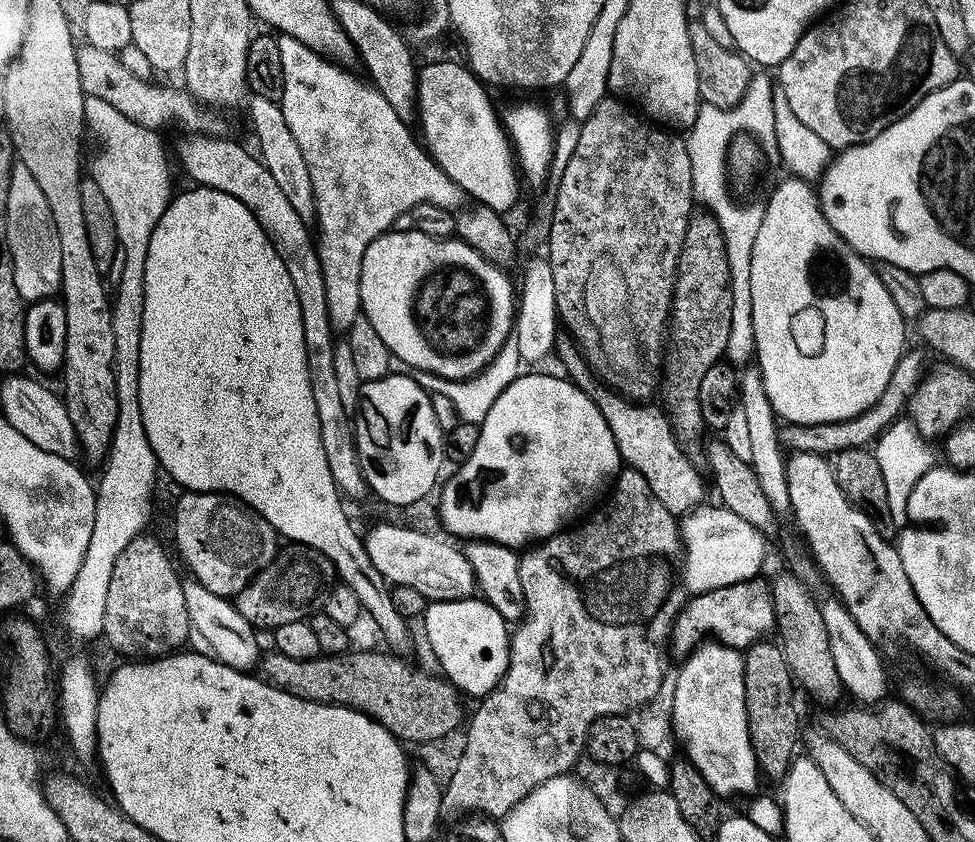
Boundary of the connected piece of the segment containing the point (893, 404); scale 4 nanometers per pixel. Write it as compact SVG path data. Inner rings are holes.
M905 351L894 368L888 386L882 396L871 408L860 415L844 421L832 421L814 425L798 425L785 423L777 429L777 437L783 449L792 452L818 453L823 456L833 456L844 449L862 448L871 445L879 439L881 433L898 420L907 409L914 385L923 377L926 371L924 356L920 352Z

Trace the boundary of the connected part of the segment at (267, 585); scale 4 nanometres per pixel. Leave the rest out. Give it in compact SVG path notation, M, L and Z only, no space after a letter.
M300 560L297 564L284 564L281 568L275 568L257 572L256 579L234 597L238 614L242 614L242 618L246 618L253 629L274 630L278 626L286 626L286 622L303 620L309 615L313 607L311 604L316 600L316 572L306 561Z

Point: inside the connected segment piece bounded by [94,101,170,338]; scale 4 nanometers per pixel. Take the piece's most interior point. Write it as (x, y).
(131, 170)

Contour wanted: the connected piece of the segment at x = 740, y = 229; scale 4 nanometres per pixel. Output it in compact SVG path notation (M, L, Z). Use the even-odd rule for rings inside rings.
M757 79L749 88L743 102L735 108L719 108L701 103L694 126L687 129L686 143L690 154L690 174L692 194L697 205L712 213L722 230L726 242L726 258L730 262L730 282L732 283L732 305L730 306L730 338L727 359L733 365L744 366L755 357L754 326L751 320L750 302L750 254L754 254L754 238L758 238L758 226L762 226L764 204L735 204L728 200L728 147L738 134L751 134L757 141L772 140L774 134L774 88L766 81Z

